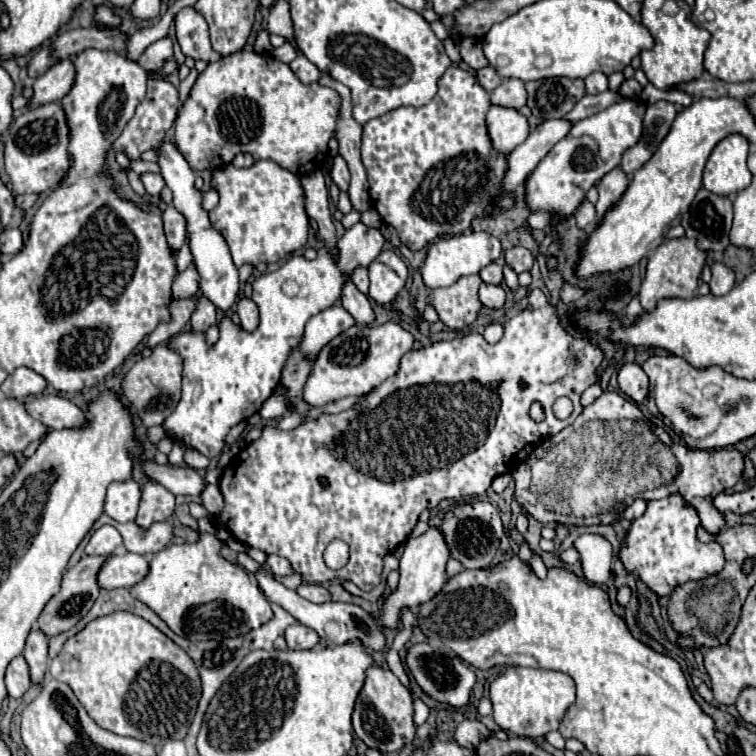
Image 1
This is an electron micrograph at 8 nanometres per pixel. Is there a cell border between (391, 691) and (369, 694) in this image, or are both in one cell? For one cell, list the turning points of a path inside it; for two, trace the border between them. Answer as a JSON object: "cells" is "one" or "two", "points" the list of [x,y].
{"cells":"one","points":[[380,700]]}

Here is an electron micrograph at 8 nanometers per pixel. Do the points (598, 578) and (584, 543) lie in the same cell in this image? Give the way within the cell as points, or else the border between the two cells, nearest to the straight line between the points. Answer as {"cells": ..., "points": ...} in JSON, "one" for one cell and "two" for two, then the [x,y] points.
{"cells":"one","points":[[600,560]]}

